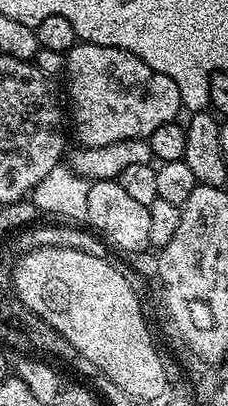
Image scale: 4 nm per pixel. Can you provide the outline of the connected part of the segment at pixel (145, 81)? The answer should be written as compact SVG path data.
M80 41L66 51L67 90L71 93L69 118L75 121L78 145L108 146L117 140L148 138L161 124L169 124L184 109L177 84L161 72L149 68L128 50Z

